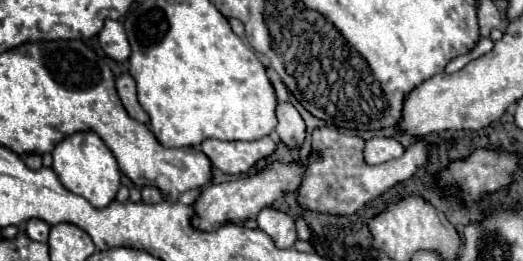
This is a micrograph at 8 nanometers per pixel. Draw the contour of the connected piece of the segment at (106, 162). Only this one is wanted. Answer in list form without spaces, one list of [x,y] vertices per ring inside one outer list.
[[[76,132],[62,138],[52,150],[52,170],[60,182],[74,194],[86,198],[94,208],[106,208],[120,188],[120,168],[108,146],[96,132]]]

